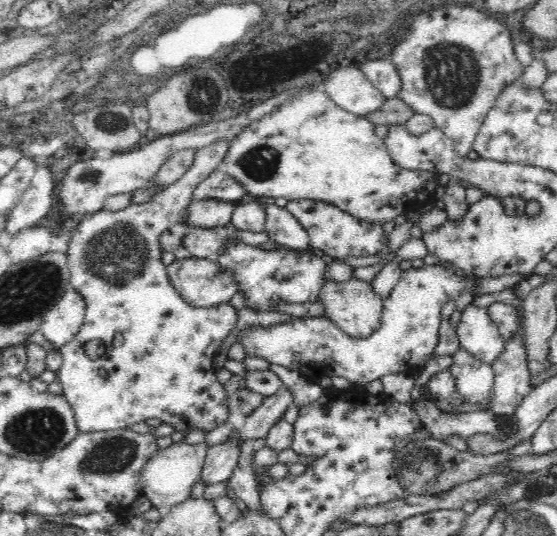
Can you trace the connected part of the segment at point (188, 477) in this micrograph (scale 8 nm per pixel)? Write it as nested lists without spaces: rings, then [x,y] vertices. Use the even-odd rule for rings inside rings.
[[[174,442],[167,449],[158,449],[158,452],[143,466],[141,472],[144,495],[160,512],[161,517],[170,514],[174,506],[191,498],[192,488],[200,481],[201,470],[205,463],[208,446],[205,442],[188,444]]]

